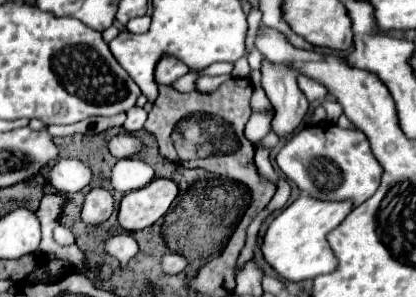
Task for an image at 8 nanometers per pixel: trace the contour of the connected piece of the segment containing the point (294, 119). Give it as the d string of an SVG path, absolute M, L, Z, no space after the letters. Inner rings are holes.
M265 60L261 74L263 90L267 92L267 98L275 108L271 130L283 140L301 126L305 116L309 114L309 102L297 88L297 70Z

